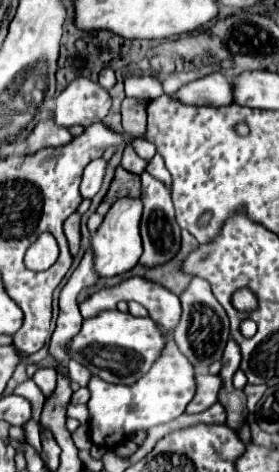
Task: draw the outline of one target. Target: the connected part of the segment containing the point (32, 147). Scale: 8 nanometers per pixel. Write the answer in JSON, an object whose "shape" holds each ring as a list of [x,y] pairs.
{"shape":[[[50,117],[34,127],[34,131],[28,137],[28,147],[24,149],[24,153],[34,153],[42,147],[60,147],[70,141],[72,137],[68,129],[62,129],[62,125],[54,125],[54,117]]]}

